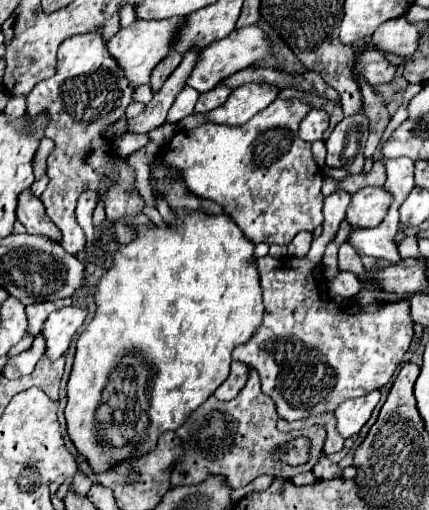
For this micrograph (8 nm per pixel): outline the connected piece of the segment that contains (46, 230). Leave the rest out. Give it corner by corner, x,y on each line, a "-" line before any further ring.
29,190
19,194
17,220
27,228
27,234
45,236
45,238
55,240
57,244
61,244
61,230
45,214
43,202
39,198
35,198

